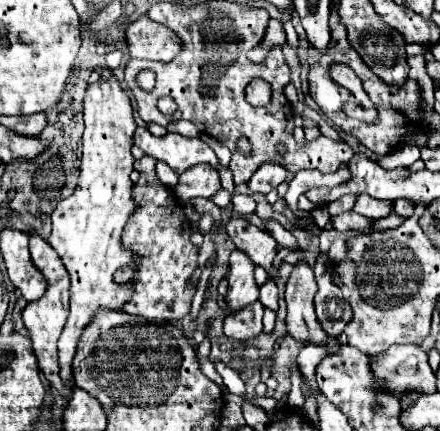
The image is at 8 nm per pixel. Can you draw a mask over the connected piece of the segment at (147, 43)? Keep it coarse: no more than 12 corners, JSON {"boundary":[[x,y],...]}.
{"boundary":[[149,16],[127,26],[131,58],[171,62],[177,34]]}

